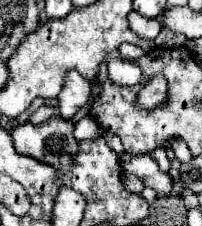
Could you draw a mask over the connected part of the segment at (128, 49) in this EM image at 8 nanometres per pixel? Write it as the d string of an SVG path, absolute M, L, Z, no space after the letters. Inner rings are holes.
M124 43L120 46L121 56L129 61L136 61L138 57L145 54L144 50L136 45Z

